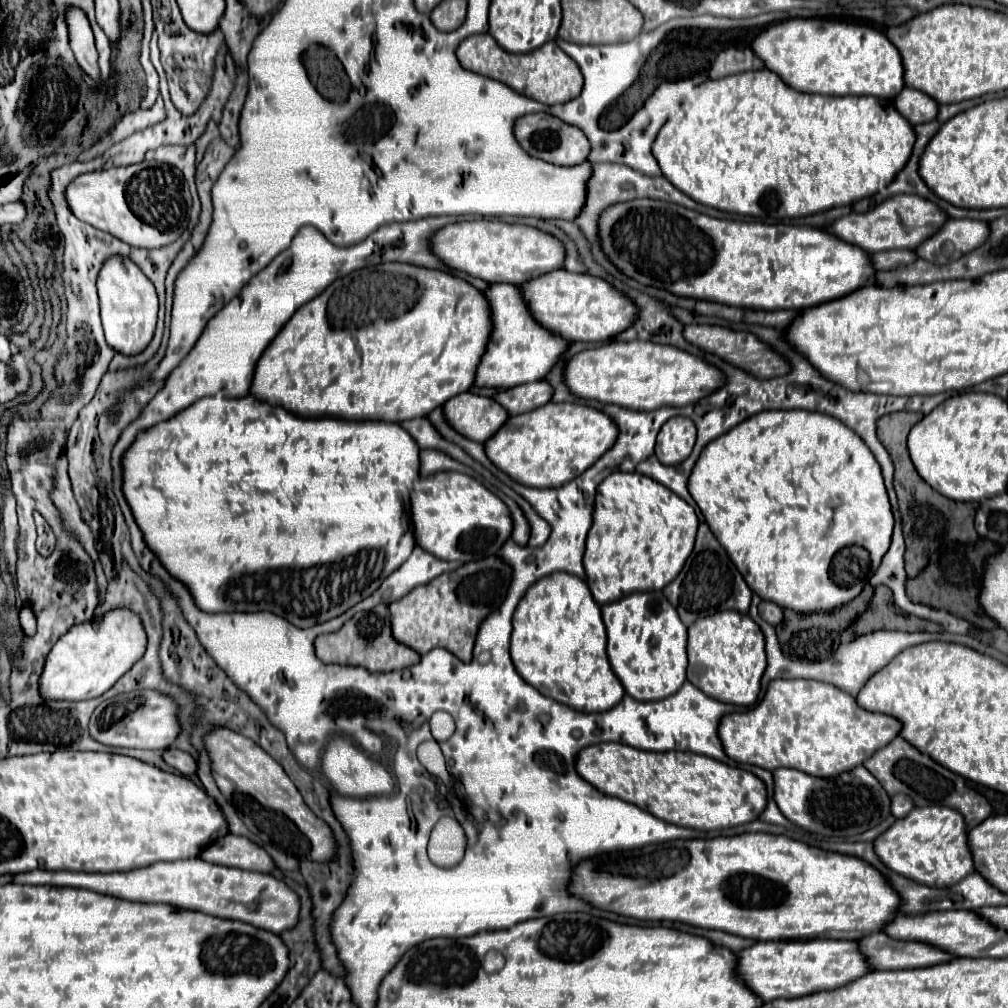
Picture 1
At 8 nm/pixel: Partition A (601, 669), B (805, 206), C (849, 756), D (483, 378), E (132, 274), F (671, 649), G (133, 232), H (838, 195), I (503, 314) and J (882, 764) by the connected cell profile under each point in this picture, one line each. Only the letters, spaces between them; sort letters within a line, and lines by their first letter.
A
B H
C
D I
E
F
G
J

